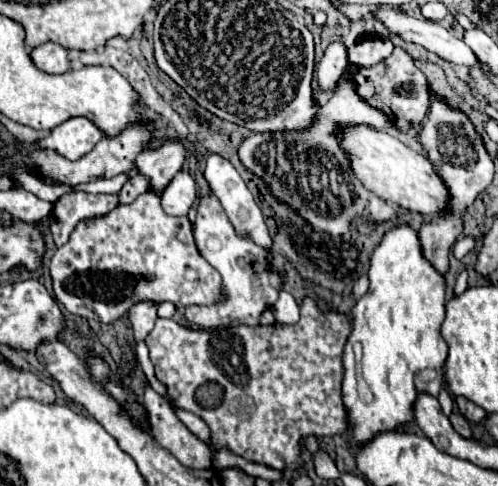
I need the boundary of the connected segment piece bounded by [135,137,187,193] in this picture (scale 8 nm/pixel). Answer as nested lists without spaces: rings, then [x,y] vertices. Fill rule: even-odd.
[[[179,137],[165,139],[157,149],[145,149],[137,159],[135,165],[139,173],[151,179],[151,187],[155,193],[161,193],[171,181],[171,177],[183,167],[185,161],[185,145]]]

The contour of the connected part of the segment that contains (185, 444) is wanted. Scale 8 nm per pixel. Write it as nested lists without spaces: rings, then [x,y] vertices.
[[[145,385],[143,407],[149,417],[151,433],[159,445],[163,445],[171,455],[175,455],[189,469],[209,469],[211,451],[205,441],[193,435],[173,413],[171,405]]]

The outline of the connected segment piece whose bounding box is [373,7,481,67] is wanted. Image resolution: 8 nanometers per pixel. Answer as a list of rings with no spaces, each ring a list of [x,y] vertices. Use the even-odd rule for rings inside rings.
[[[379,7],[373,11],[373,17],[379,19],[393,35],[401,37],[407,43],[421,45],[445,61],[465,67],[481,67],[471,49],[435,21],[415,19],[393,7]]]

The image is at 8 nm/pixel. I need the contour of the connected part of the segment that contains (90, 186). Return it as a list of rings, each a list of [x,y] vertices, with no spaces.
[[[121,173],[119,177],[113,177],[113,179],[97,179],[97,181],[91,181],[91,183],[85,183],[85,185],[77,185],[77,187],[73,187],[73,191],[85,191],[85,193],[119,193],[127,179],[129,179],[129,175]]]

